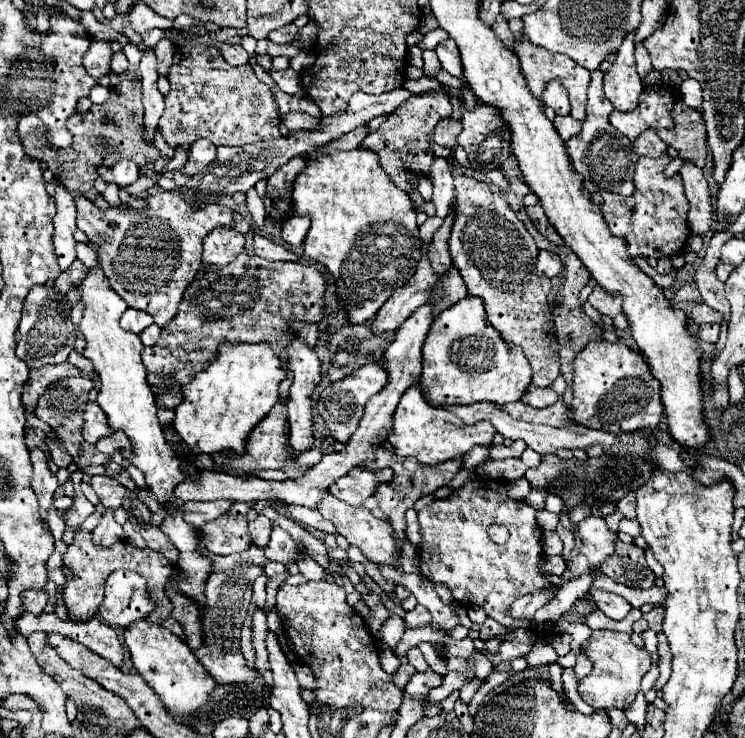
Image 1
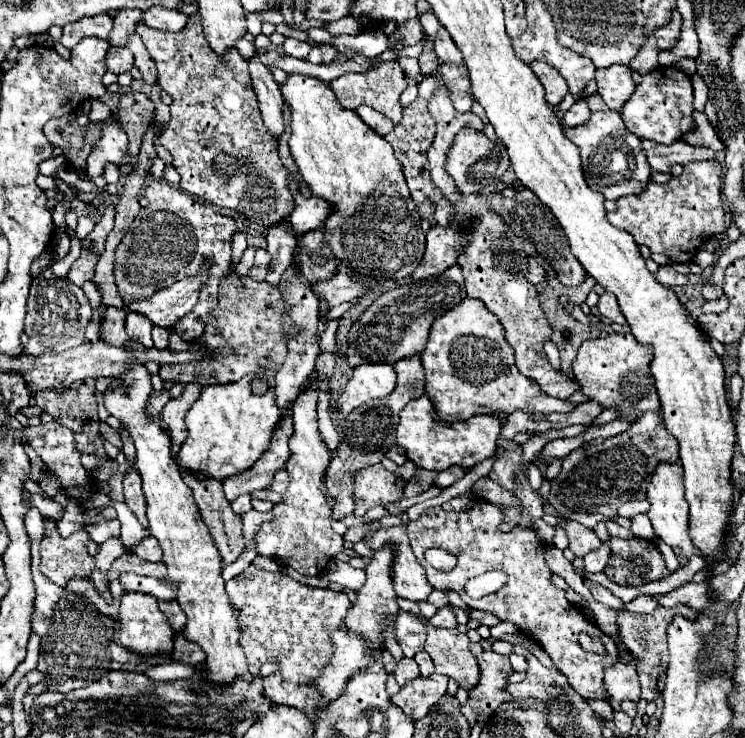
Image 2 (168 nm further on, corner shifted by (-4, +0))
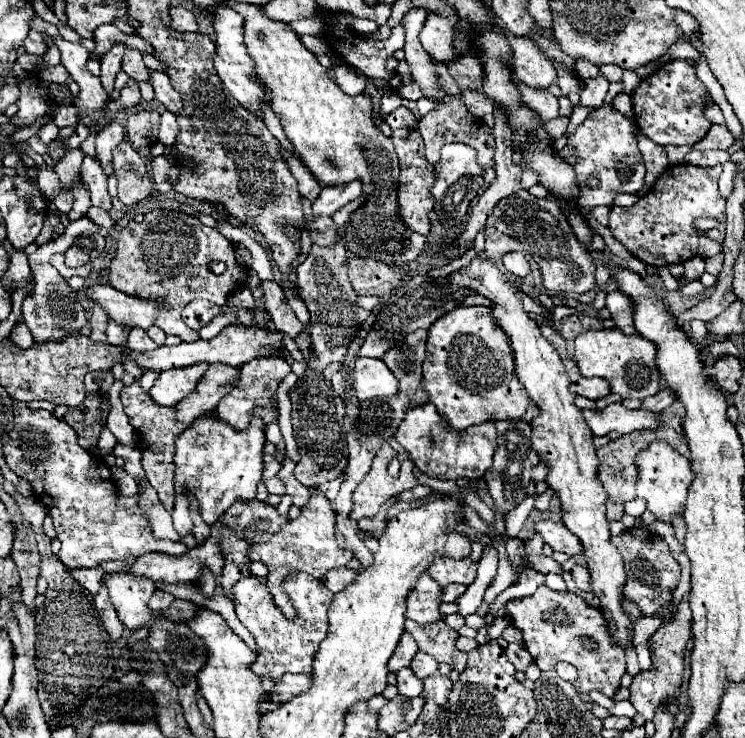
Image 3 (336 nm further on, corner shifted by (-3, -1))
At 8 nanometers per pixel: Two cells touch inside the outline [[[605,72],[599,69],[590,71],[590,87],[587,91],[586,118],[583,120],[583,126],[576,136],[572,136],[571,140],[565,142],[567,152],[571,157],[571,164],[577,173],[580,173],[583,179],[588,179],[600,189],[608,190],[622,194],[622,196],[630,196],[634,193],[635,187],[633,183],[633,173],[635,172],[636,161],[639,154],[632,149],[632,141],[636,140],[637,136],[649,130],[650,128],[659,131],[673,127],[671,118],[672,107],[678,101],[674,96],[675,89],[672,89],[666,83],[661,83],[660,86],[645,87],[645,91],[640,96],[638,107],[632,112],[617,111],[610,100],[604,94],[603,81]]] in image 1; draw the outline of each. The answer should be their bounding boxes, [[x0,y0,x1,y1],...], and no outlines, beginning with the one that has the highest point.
[[565,69,639,196],[609,83,678,141]]

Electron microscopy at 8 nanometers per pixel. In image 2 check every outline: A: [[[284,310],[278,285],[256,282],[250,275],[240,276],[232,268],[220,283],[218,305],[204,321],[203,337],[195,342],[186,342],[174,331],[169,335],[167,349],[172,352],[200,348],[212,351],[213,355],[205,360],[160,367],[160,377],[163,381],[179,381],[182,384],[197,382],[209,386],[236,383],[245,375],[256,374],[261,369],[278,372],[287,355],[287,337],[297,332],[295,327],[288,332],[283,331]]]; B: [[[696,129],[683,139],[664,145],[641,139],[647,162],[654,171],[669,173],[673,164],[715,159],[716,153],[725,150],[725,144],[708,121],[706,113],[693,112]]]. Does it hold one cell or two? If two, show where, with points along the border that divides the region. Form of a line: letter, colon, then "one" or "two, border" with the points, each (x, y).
A: one
B: two, border (683, 139), (692, 145), (704, 146), (716, 152)

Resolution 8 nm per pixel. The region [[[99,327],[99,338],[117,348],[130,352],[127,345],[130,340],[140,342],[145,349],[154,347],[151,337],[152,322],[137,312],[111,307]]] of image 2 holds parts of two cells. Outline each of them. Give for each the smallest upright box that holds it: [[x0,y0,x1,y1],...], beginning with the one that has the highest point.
[[99,307,131,352],[125,311,153,349]]

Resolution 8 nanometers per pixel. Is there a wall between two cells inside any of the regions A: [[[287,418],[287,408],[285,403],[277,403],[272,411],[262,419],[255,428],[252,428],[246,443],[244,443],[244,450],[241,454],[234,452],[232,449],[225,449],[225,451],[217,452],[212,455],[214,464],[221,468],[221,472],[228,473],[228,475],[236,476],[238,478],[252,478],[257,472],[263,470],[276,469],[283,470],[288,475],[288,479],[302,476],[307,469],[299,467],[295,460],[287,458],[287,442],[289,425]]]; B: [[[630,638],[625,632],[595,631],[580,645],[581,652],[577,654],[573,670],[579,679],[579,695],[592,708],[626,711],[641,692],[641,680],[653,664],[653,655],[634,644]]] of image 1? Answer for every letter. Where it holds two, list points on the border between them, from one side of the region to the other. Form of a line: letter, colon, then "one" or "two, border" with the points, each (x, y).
A: one
B: two, border (580, 653), (591, 663), (591, 669), (579, 679)

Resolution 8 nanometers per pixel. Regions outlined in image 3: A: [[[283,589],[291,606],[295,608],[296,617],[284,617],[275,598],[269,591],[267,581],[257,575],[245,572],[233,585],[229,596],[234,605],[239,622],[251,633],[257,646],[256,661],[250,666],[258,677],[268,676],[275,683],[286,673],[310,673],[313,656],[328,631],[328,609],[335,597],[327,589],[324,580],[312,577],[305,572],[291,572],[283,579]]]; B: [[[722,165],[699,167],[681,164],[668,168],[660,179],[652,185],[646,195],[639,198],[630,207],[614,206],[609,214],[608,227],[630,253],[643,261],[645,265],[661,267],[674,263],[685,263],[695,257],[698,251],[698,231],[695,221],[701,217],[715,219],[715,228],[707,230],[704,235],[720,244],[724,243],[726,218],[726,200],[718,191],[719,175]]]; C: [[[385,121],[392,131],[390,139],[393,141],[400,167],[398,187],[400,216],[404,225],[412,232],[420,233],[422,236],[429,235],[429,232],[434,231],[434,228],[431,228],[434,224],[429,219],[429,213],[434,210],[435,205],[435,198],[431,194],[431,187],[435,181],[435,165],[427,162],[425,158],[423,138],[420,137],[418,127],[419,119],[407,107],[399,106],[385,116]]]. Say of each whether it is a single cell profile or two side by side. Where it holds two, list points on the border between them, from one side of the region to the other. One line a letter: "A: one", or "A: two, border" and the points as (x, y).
A: one
B: one
C: one

